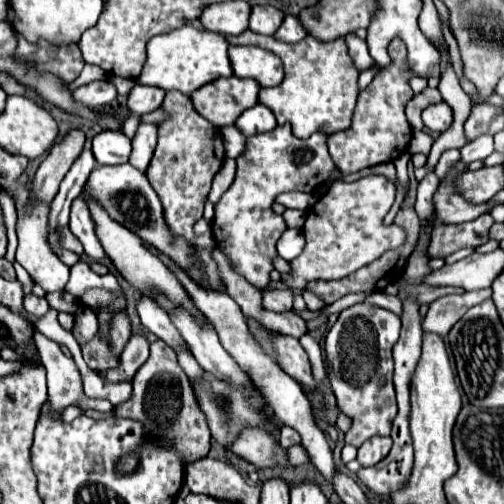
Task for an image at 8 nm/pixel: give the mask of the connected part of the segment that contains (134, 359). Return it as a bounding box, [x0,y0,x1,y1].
[105,334,149,382]

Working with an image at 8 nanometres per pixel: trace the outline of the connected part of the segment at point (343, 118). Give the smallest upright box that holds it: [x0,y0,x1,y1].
[227,30,359,138]

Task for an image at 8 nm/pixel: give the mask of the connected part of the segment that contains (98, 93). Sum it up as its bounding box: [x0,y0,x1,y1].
[73,80,117,108]

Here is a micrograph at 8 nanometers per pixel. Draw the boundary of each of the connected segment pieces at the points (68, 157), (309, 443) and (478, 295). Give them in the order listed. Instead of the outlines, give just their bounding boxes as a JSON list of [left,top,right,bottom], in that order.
[[33,130,85,202],[153,250,337,486],[423,290,491,336]]

